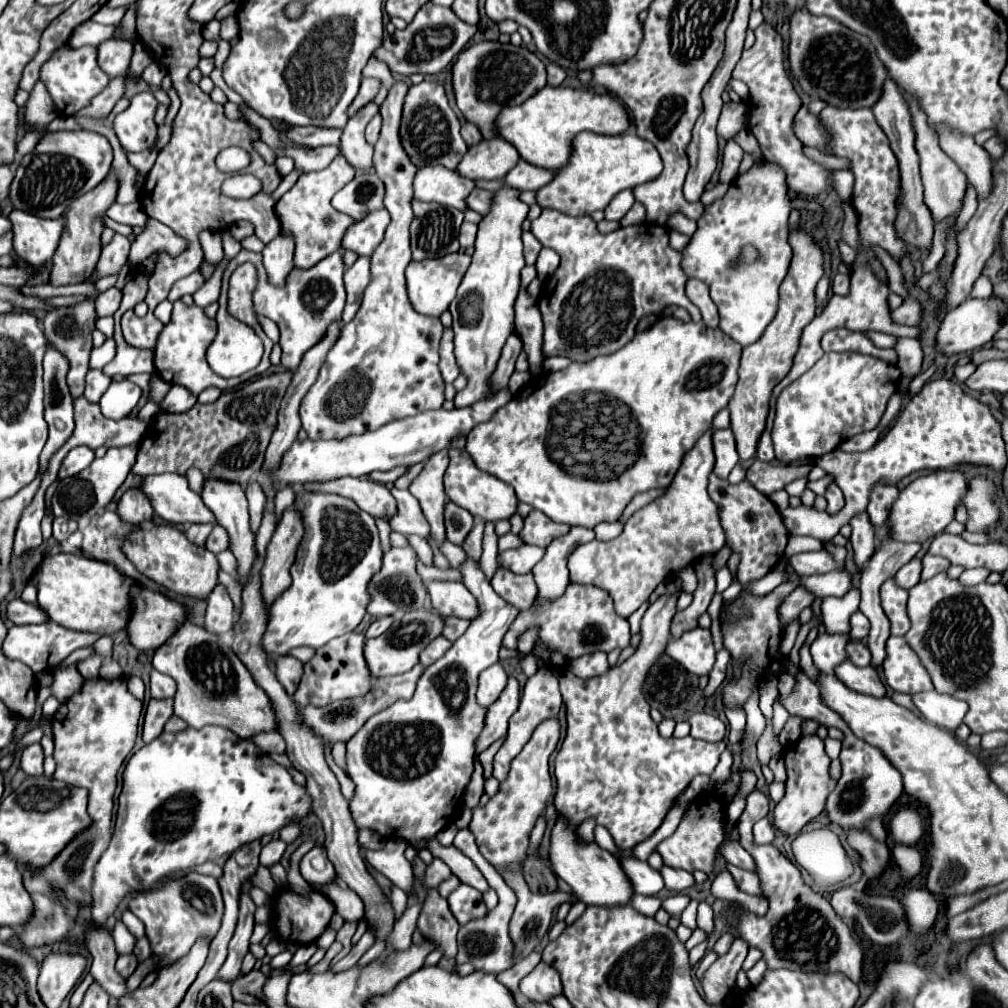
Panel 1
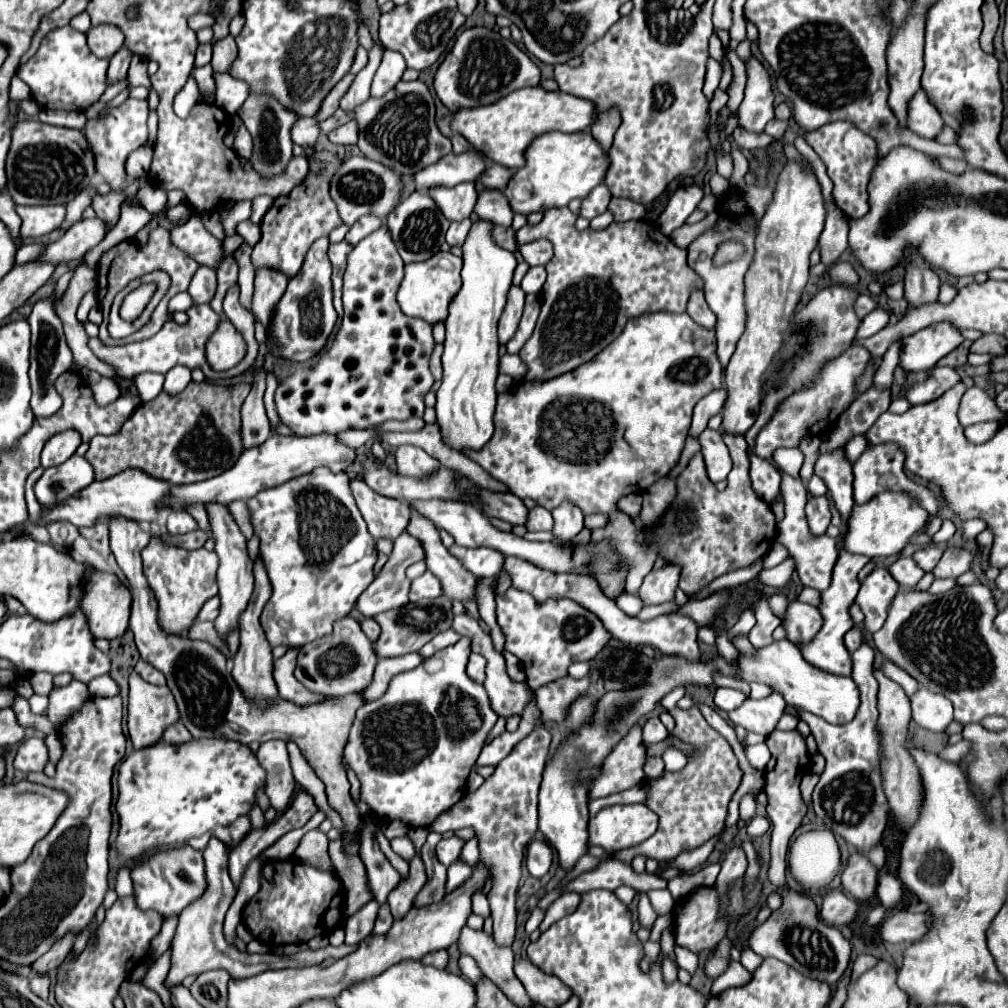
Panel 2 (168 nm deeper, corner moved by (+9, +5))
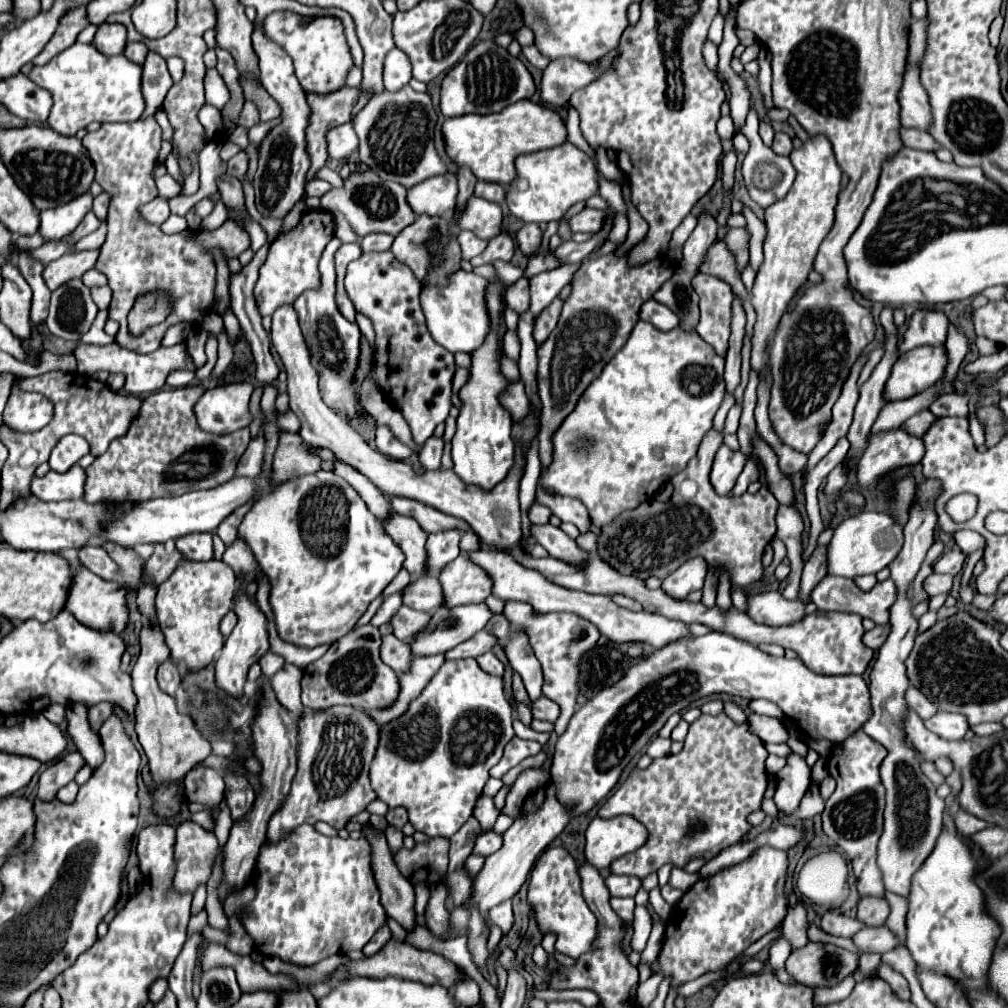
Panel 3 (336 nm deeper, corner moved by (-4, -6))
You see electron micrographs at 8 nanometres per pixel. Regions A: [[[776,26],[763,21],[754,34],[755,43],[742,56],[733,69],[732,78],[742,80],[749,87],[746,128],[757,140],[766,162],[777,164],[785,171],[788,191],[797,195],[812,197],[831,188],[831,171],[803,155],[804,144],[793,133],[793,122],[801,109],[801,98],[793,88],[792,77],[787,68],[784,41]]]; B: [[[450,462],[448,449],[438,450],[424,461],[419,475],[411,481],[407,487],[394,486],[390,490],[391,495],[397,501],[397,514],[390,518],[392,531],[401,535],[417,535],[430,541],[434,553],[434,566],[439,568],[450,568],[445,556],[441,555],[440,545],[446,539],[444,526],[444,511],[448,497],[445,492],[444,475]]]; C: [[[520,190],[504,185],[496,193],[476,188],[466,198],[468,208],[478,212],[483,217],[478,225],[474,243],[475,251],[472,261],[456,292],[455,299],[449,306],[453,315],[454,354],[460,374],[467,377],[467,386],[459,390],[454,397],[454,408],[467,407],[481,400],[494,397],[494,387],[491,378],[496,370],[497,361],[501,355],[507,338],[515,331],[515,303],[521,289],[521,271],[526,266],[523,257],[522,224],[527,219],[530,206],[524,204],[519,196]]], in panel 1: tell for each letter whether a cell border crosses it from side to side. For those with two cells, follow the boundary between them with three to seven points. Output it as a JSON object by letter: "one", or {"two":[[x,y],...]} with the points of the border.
{"A":"one","B":{"two":[[407,487],[428,521],[430,540]]},"C":{"two":[[495,193],[492,197],[490,209],[482,216]]}}

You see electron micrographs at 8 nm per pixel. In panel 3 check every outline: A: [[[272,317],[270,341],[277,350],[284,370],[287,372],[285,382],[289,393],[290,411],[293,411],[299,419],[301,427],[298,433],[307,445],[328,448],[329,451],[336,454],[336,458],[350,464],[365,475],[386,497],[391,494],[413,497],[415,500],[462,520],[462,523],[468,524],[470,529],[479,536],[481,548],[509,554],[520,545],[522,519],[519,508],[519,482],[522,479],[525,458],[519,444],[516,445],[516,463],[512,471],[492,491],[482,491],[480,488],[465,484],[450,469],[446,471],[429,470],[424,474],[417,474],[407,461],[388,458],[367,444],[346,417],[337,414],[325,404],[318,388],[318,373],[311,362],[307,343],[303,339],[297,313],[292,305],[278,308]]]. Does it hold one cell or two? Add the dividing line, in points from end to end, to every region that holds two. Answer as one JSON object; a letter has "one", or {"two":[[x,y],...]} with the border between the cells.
{"A":"one"}

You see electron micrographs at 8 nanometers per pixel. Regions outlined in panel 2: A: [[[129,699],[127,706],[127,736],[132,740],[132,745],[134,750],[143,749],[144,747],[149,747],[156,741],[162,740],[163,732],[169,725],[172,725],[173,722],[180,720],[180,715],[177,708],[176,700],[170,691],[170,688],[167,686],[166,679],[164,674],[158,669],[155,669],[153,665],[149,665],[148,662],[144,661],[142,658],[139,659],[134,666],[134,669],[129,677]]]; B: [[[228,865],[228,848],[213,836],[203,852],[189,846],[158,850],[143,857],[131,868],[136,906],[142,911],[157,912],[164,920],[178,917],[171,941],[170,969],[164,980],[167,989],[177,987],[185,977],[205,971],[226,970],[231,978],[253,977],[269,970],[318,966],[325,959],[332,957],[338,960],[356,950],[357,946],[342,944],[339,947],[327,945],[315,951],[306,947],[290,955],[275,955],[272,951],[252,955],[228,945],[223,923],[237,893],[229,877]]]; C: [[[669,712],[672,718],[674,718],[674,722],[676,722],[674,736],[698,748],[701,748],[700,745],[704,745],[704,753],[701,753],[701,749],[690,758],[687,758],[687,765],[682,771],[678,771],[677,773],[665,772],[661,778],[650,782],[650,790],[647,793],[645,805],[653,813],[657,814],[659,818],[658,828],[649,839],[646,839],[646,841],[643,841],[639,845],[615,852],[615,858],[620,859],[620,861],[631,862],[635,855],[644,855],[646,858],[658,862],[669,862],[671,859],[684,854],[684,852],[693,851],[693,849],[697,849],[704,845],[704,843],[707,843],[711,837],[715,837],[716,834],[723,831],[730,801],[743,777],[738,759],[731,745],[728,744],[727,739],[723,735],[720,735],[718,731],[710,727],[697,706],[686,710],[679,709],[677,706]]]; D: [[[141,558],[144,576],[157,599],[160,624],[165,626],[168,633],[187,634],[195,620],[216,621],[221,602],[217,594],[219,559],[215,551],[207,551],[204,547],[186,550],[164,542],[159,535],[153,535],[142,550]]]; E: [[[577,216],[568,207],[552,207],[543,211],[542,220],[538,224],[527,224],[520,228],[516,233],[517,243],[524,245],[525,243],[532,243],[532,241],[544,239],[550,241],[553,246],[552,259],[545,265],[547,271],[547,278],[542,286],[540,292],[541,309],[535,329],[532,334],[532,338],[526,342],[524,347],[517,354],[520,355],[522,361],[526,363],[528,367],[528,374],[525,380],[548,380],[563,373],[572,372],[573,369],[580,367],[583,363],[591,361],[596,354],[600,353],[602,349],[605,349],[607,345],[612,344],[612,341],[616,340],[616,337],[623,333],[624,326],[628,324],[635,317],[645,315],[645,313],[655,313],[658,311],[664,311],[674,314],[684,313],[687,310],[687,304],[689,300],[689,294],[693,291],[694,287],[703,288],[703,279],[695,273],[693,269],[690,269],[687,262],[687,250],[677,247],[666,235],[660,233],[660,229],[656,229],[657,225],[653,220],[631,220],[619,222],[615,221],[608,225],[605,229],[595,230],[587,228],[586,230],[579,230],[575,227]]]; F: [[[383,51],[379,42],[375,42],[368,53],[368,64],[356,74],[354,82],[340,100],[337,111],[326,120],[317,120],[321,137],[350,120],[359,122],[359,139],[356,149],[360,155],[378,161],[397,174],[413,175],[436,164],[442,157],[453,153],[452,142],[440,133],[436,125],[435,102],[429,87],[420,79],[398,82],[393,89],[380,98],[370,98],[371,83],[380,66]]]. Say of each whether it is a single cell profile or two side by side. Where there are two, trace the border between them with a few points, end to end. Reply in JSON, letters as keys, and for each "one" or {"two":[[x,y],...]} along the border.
{"A":{"two":[[133,671],[152,684],[166,686]]},"B":{"two":[[203,852],[202,857],[207,882],[205,891],[177,916]]},"C":"one","D":{"two":[[216,595],[211,596],[201,605],[196,615],[197,619]]},"E":"one","F":{"two":[[369,98],[352,112],[346,112],[338,108]]}}

